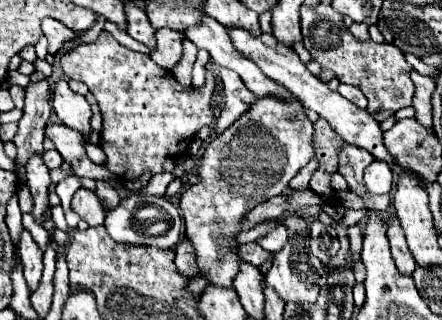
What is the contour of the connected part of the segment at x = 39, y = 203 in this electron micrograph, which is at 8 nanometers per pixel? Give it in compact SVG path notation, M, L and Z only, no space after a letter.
M34 153L24 165L24 169L26 169L26 185L30 187L30 193L34 197L32 215L36 217L36 221L42 221L42 213L48 209L48 185L52 183L48 175L48 167L42 155Z

